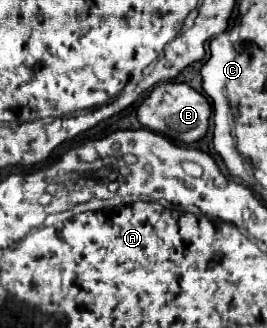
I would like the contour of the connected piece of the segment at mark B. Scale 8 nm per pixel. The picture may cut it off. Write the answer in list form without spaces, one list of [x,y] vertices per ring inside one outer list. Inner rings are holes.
[[[174,81],[158,84],[148,98],[138,106],[138,120],[142,126],[164,134],[170,140],[192,144],[198,142],[206,136],[208,126],[210,126],[210,114],[212,106],[208,98],[194,88],[190,88],[186,83],[177,83]]]

